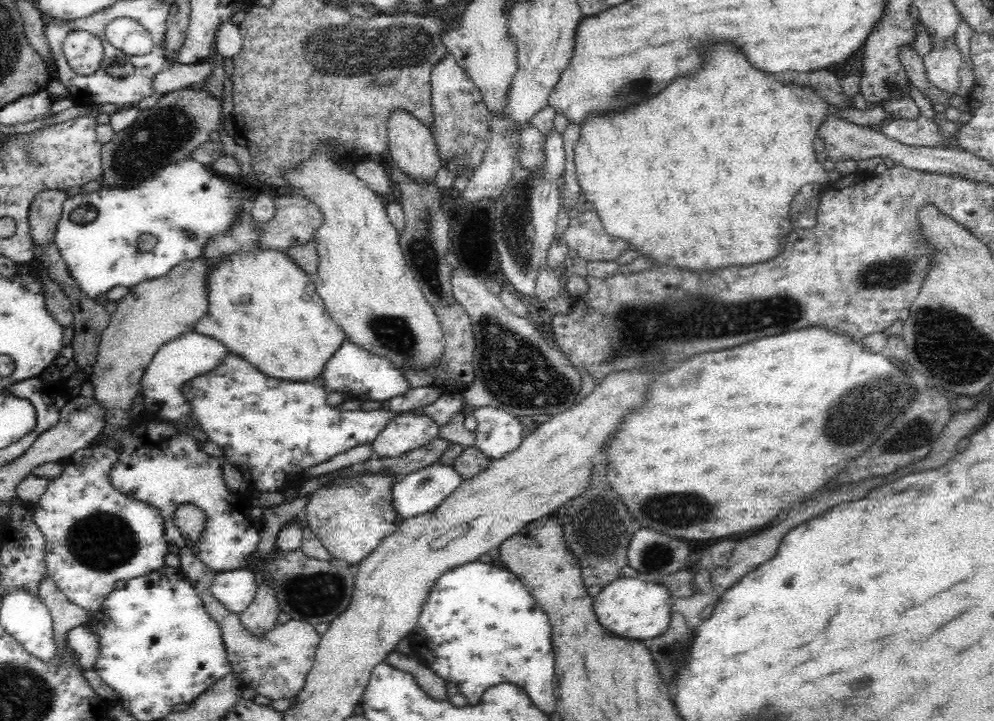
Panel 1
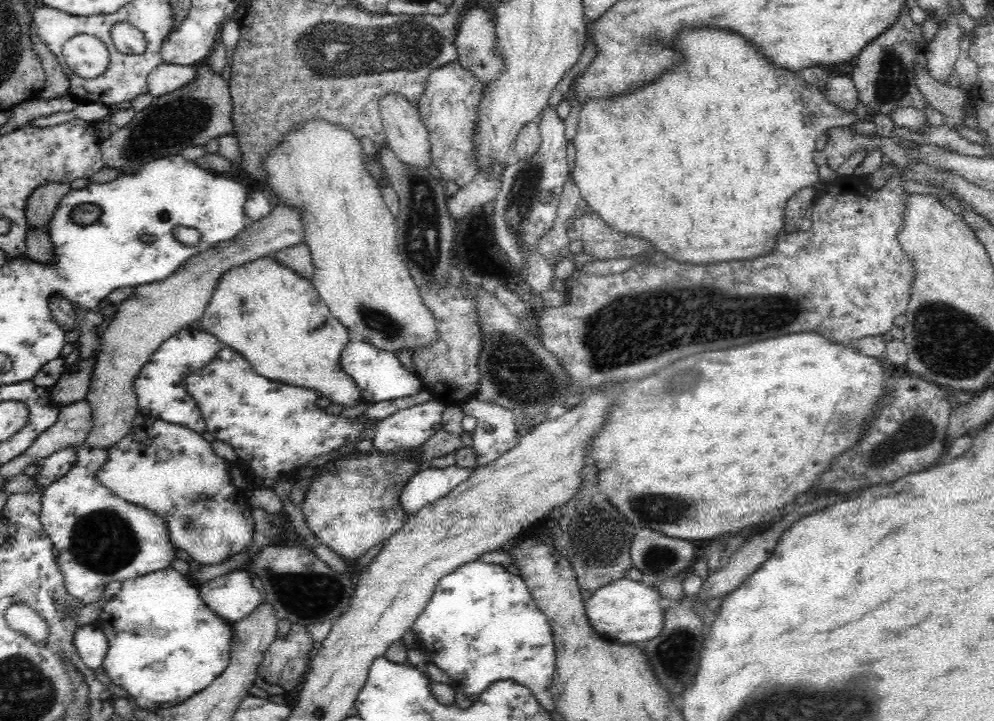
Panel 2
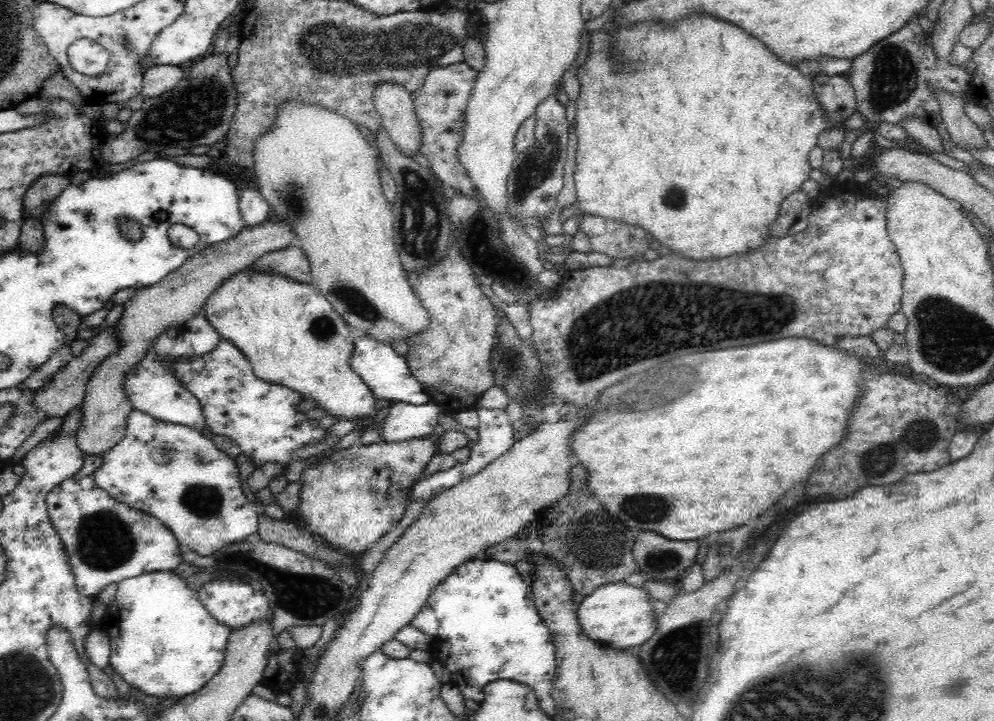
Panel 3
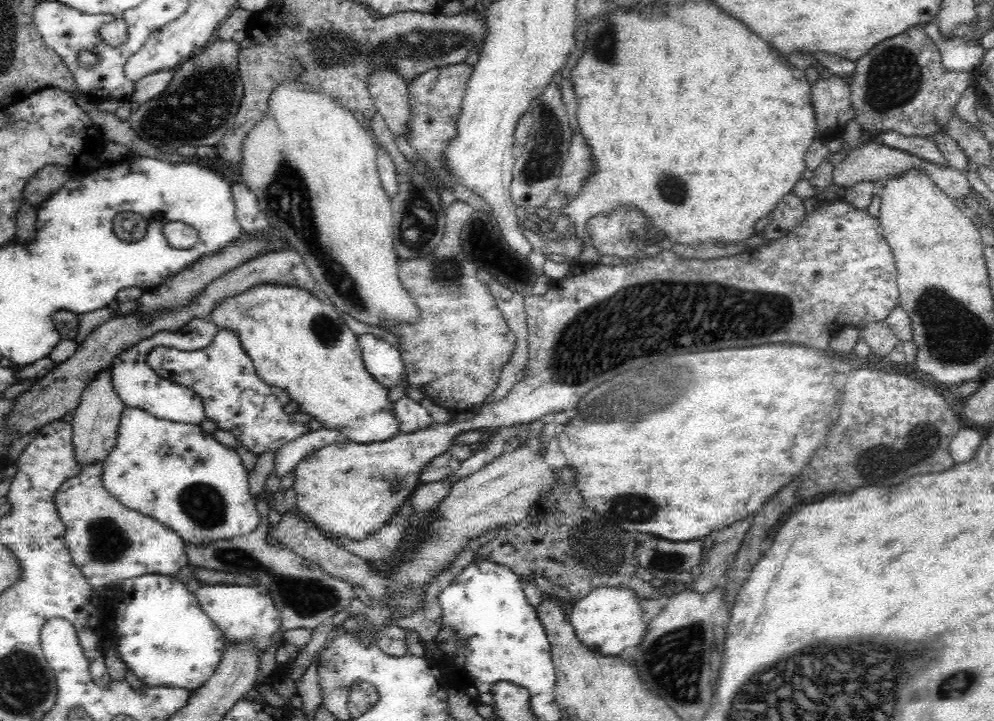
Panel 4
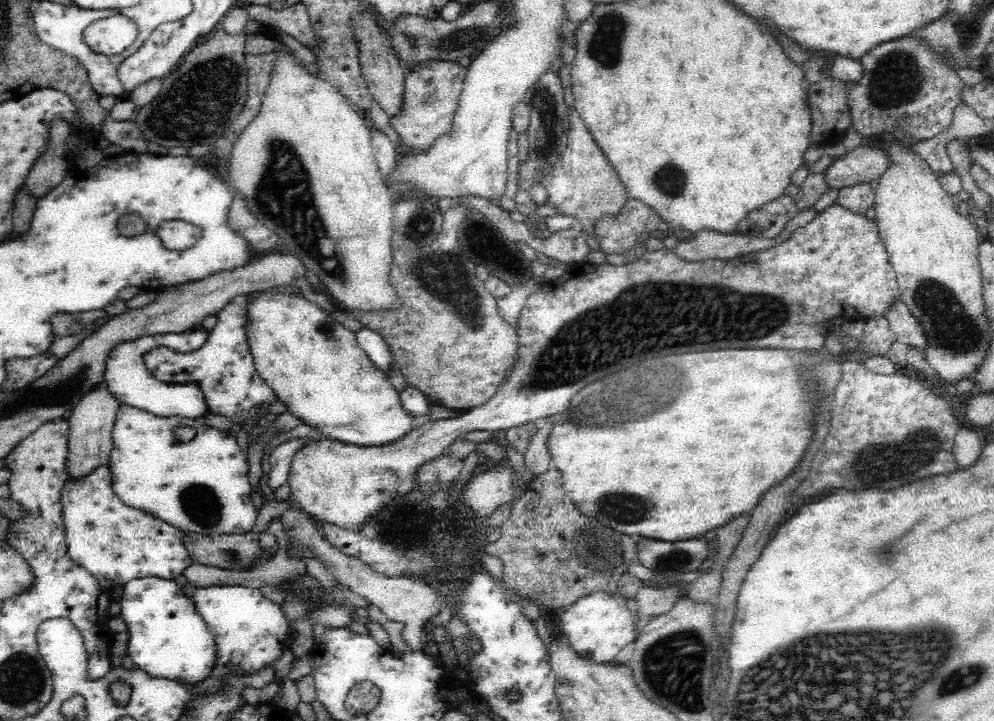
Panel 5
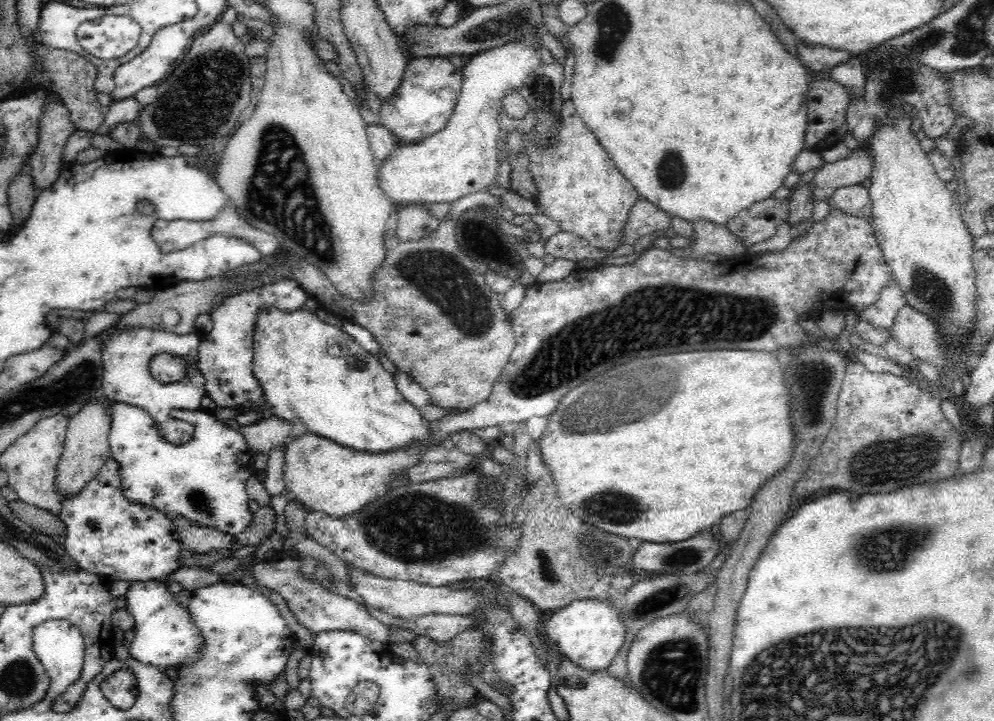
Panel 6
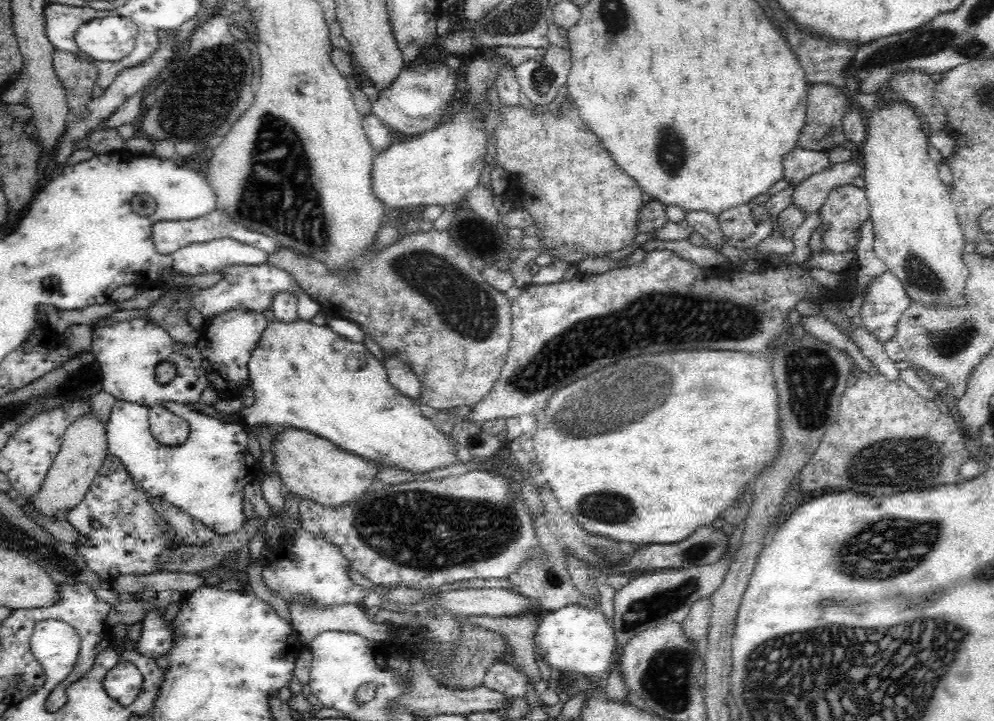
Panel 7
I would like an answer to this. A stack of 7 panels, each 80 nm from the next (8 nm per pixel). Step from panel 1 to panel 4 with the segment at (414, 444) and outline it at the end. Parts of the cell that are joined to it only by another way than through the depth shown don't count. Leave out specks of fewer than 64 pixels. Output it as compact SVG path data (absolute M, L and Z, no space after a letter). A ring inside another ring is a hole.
M402 397L394 404L395 418L399 422L399 434L412 434L418 430L428 430L433 419L430 412L420 403Z

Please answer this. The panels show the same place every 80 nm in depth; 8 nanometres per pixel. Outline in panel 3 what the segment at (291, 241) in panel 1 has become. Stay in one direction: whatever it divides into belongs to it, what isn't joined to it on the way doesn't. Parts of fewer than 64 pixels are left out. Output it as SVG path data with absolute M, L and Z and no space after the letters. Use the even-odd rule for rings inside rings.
M269 218L269 220L254 226L245 225L240 234L237 234L235 237L209 246L207 249L187 258L187 261L178 270L167 274L155 285L136 289L134 296L123 304L123 312L115 324L115 326L118 326L119 348L116 350L116 353L104 358L96 366L92 376L89 378L85 397L80 406L82 412L81 428L77 432L76 438L78 449L80 449L84 456L103 456L124 437L125 428L128 426L128 416L134 410L132 403L125 393L125 376L145 357L151 346L154 346L157 338L164 331L168 332L168 330L174 330L184 324L188 324L195 316L202 314L203 306L206 304L208 297L226 278L230 278L232 274L236 274L240 270L250 268L257 259L265 254L290 247L294 238L295 234L293 234L289 226L276 219Z

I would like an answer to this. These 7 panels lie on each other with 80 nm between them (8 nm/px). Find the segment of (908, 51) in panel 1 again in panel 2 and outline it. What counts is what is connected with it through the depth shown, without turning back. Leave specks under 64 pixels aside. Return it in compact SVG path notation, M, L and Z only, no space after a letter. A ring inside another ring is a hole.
M916 66L915 75L918 90L932 108L943 114L944 122L947 122L951 129L960 126L965 116L962 105L966 103L966 94L962 94L958 87L948 87L938 83L927 74L924 67Z

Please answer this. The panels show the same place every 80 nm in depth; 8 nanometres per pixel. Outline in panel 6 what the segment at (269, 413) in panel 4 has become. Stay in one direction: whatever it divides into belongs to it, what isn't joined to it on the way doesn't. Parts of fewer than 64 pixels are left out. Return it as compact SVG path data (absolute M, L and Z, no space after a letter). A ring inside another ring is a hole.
M284 280L276 282L264 288L255 288L238 293L224 300L218 310L213 310L211 317L213 329L203 333L202 342L198 348L198 354L194 360L187 360L175 354L162 352L150 356L148 368L152 378L164 384L181 381L190 371L196 371L202 375L205 382L205 395L208 396L218 408L231 408L242 410L250 407L252 403L261 402L263 388L257 382L253 373L253 330L256 321L256 313L262 304L273 304L280 310L294 310L298 306L305 305L310 296L295 281Z

